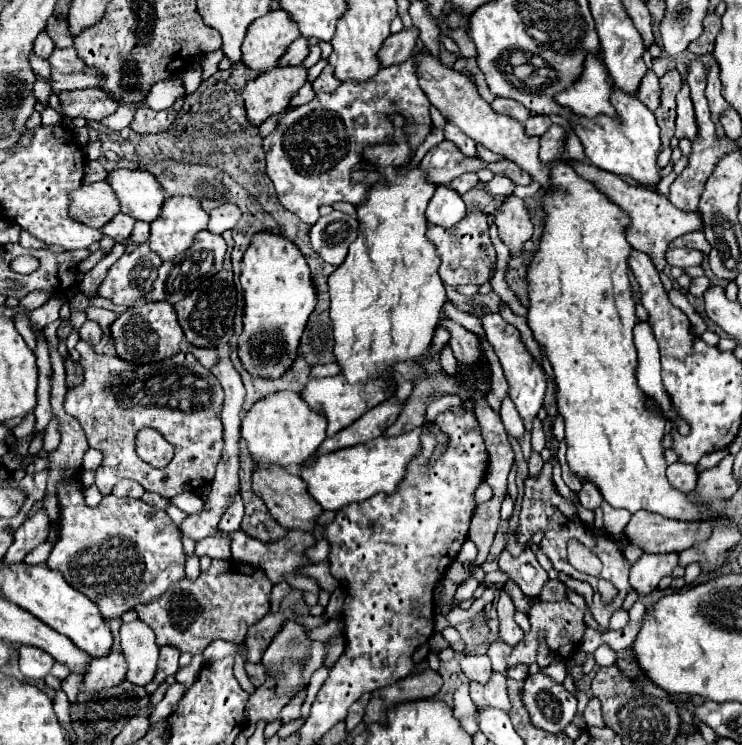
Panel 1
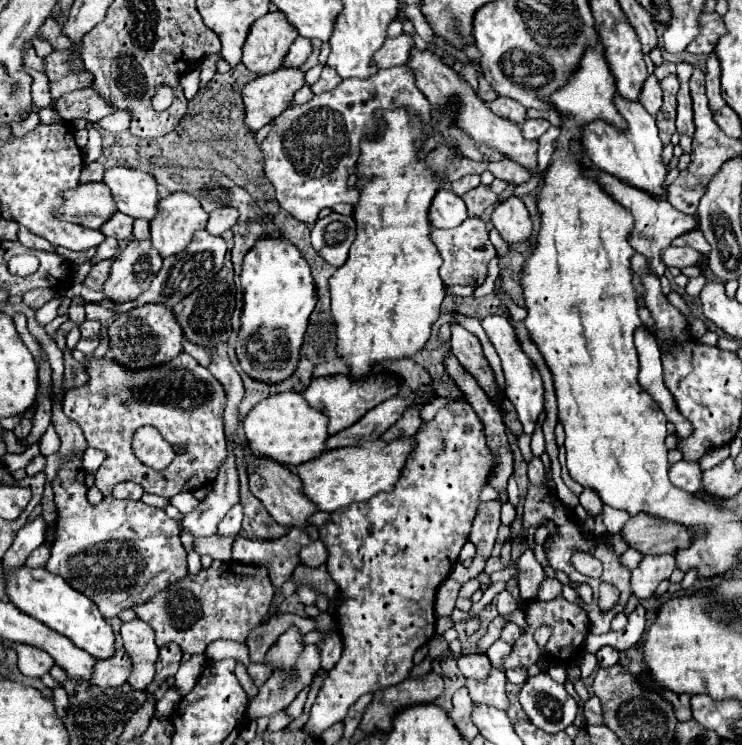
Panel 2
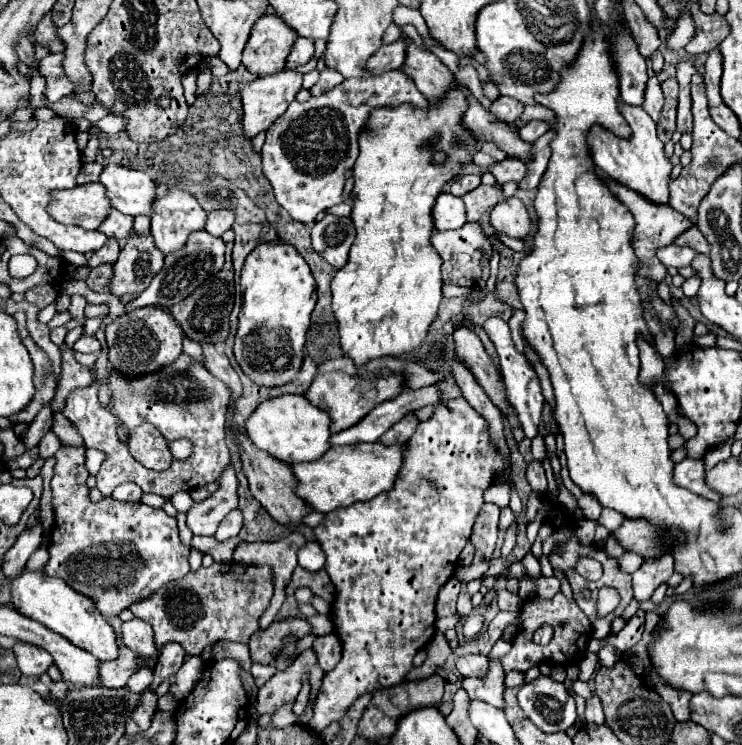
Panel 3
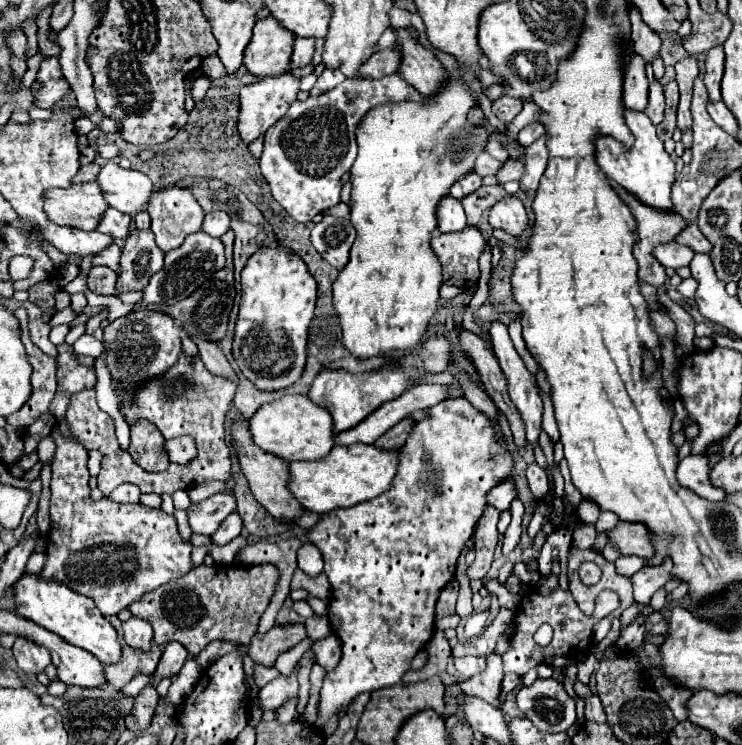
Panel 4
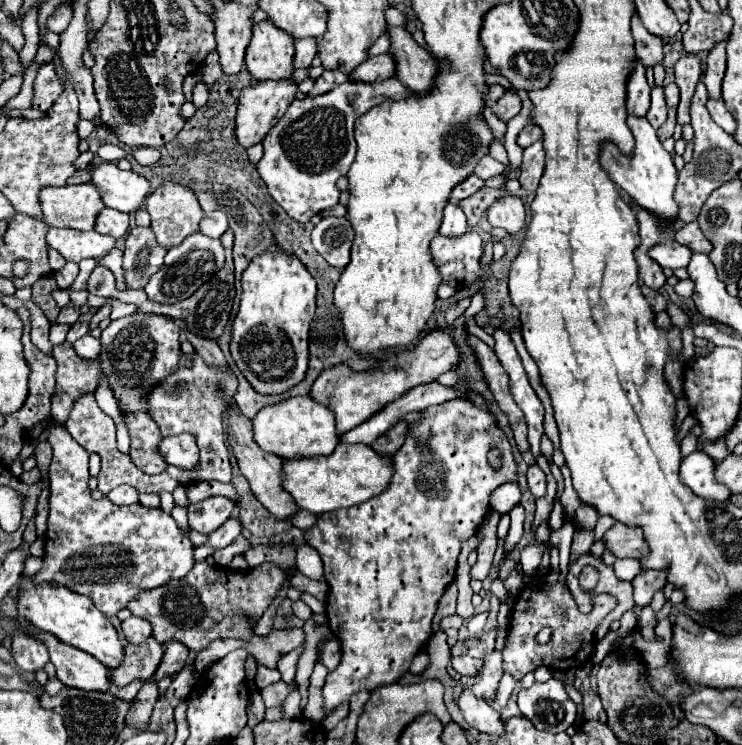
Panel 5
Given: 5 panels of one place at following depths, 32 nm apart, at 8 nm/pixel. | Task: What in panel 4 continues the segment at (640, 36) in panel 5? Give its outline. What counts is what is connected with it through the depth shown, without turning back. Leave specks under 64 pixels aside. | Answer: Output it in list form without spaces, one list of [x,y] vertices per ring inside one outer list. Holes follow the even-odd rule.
[[[630,4],[628,10],[628,18],[630,18],[630,26],[632,26],[632,42],[634,42],[634,50],[646,60],[652,62],[658,52],[660,52],[660,38],[656,32],[652,32],[652,28],[648,28],[648,24],[644,24],[640,10]]]

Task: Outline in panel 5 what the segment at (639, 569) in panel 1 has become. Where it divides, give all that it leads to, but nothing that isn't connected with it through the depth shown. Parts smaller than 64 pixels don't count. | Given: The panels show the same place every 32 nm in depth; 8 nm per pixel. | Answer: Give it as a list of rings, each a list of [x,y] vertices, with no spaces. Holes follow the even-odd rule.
[[[660,568],[660,570],[642,570],[640,574],[636,574],[636,578],[632,580],[634,586],[634,600],[636,606],[648,606],[654,592],[658,592],[660,588],[664,588],[666,584],[666,576],[668,576],[668,568]]]

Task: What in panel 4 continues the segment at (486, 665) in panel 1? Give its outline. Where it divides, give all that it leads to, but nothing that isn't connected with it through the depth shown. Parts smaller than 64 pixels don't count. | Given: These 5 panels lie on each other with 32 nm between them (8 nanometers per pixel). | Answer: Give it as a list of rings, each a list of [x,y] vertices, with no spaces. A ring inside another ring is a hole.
[[[484,656],[454,658],[454,666],[456,666],[458,674],[464,676],[464,678],[470,678],[470,676],[476,676],[476,674],[484,672],[484,664],[486,664],[486,658]]]

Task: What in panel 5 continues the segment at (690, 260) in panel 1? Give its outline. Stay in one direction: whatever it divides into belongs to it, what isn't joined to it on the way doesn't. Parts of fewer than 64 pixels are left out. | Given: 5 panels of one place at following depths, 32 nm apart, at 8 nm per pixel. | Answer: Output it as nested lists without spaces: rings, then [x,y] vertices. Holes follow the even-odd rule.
[[[660,240],[652,250],[650,256],[662,266],[662,268],[686,268],[688,260],[692,258],[692,250],[676,244],[674,240]]]

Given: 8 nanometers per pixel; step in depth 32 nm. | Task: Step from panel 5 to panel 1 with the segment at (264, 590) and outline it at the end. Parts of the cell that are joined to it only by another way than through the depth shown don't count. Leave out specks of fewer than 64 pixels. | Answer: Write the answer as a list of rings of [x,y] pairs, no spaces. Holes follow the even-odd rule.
[[[212,560],[212,566],[206,572],[202,572],[196,582],[180,580],[178,584],[168,588],[168,592],[164,592],[164,596],[160,596],[158,600],[144,604],[144,606],[140,604],[134,610],[138,612],[138,618],[154,630],[158,646],[170,644],[170,646],[176,646],[180,652],[202,654],[204,648],[214,640],[226,640],[226,642],[242,644],[248,626],[252,626],[258,618],[262,618],[268,612],[270,590],[272,590],[272,582],[268,580],[268,576],[262,568],[242,564],[236,560]]]

